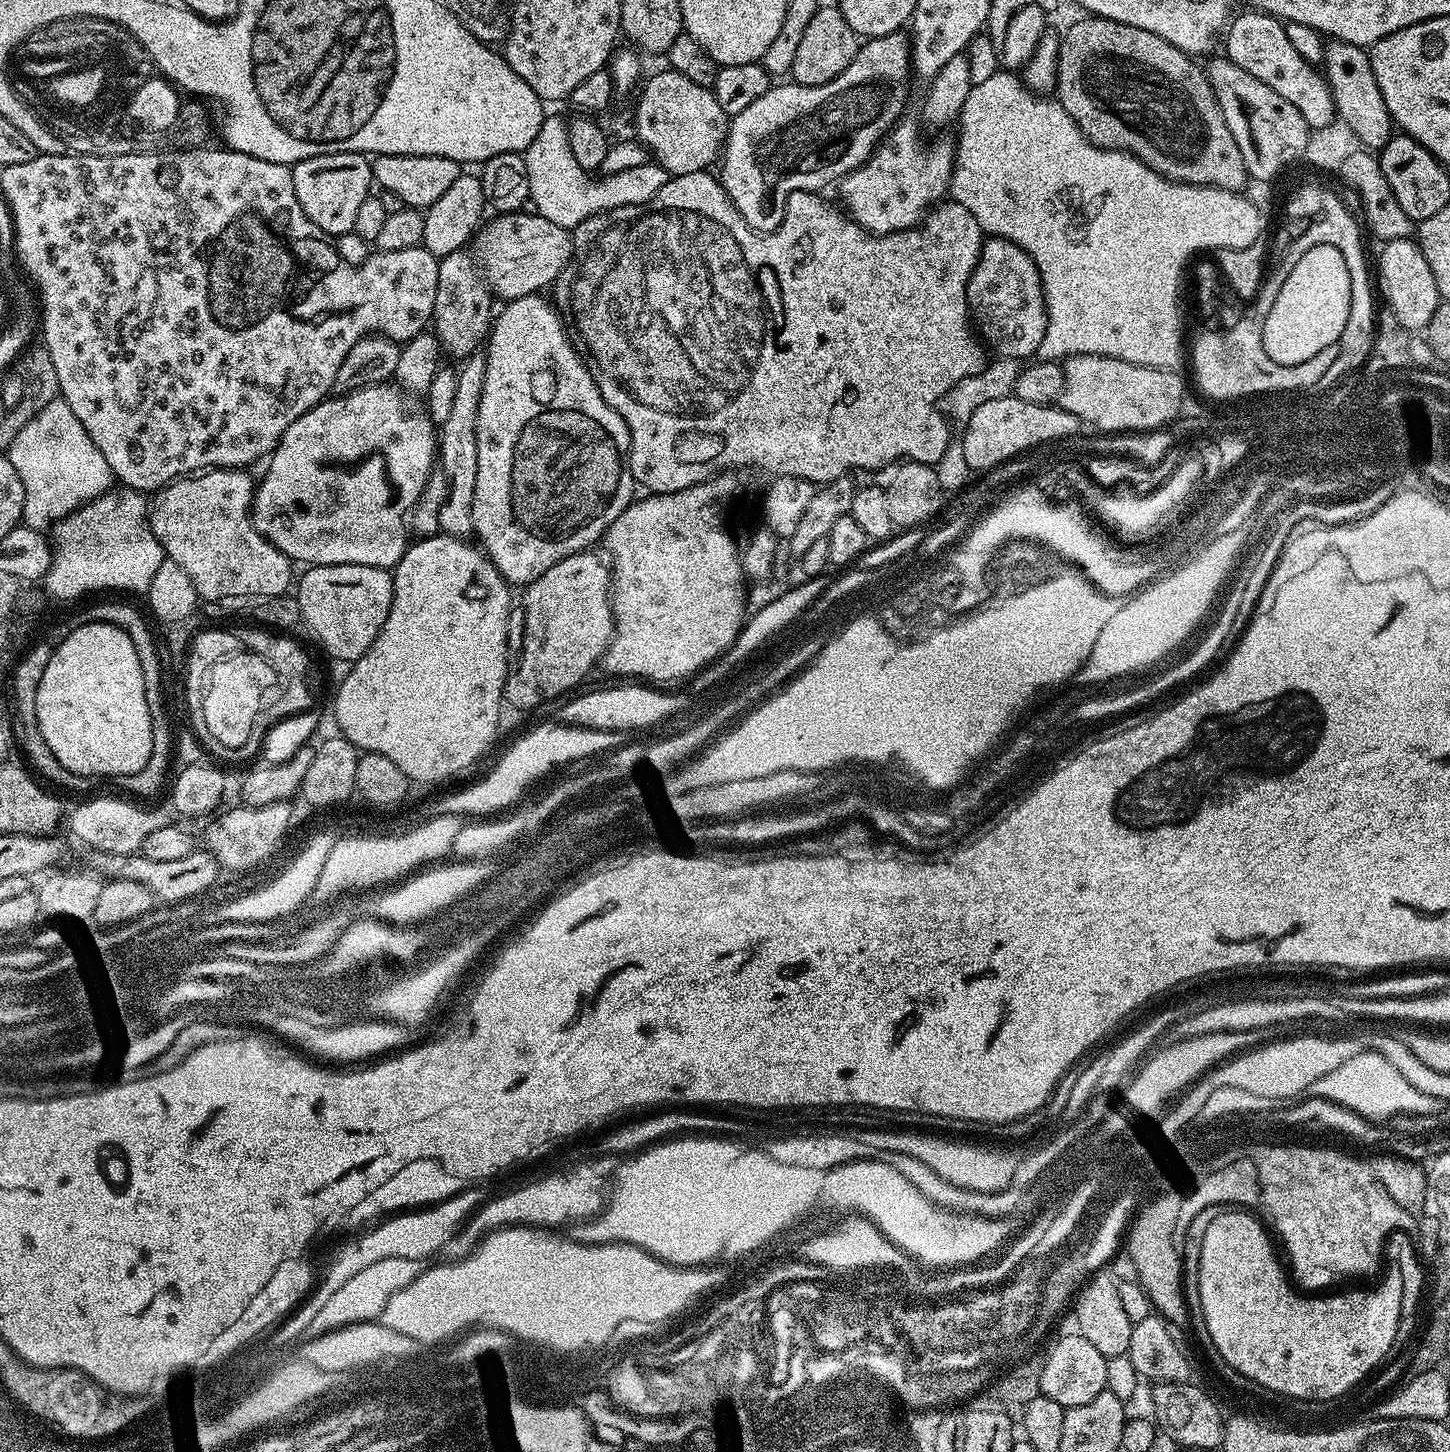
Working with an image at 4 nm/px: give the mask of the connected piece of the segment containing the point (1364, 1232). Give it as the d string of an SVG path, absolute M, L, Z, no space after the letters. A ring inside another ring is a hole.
M1294 1148L1294 1150L1268 1150L1268 1151L1263 1151L1263 1152L1262 1152L1262 1153L1261 1153L1261 1154L1260 1154L1260 1180L1264 1180L1264 1200L1268 1200L1268 1206L1267 1206L1267 1208L1265 1208L1265 1209L1264 1209L1264 1212L1265 1212L1265 1213L1267 1213L1267 1215L1268 1215L1268 1216L1269 1216L1269 1217L1272 1217L1272 1224L1273 1224L1273 1226L1274 1226L1274 1227L1276 1227L1276 1232L1277 1232L1277 1234L1278 1234L1278 1235L1280 1235L1280 1240L1281 1240L1281 1242L1282 1242L1282 1243L1284 1243L1284 1248L1285 1248L1285 1250L1286 1250L1286 1251L1288 1251L1288 1260L1289 1260L1289 1261L1288 1261L1288 1260L1287 1260L1287 1263L1288 1263L1288 1264L1289 1264L1289 1265L1290 1265L1290 1272L1291 1272L1291 1275L1292 1275L1292 1276L1293 1276L1293 1277L1294 1277L1294 1280L1295 1280L1295 1276L1294 1276L1294 1275L1296 1275L1296 1280L1297 1280L1297 1281L1296 1281L1296 1280L1295 1280L1295 1283L1296 1283L1296 1284L1297 1284L1297 1285L1299 1285L1299 1287L1300 1287L1300 1288L1301 1288L1301 1289L1304 1289L1304 1290L1328 1290L1328 1289L1331 1289L1331 1288L1328 1288L1328 1287L1330 1287L1330 1286L1331 1286L1331 1284L1332 1284L1332 1283L1334 1283L1334 1282L1335 1282L1335 1280L1336 1280L1336 1279L1340 1279L1340 1280L1348 1280L1348 1279L1350 1279L1350 1278L1351 1278L1351 1276L1365 1276L1365 1277L1366 1277L1366 1278L1368 1278L1368 1277L1371 1277L1371 1276L1372 1276L1372 1275L1373 1275L1373 1273L1372 1273L1372 1264L1374 1264L1374 1265L1375 1265L1375 1266L1377 1266L1377 1267L1379 1267L1379 1268L1380 1268L1380 1267L1381 1267L1381 1264L1382 1264L1382 1257L1383 1257L1383 1256L1384 1256L1384 1255L1385 1255L1385 1253L1384 1253L1384 1245L1385 1245L1385 1240L1386 1240L1386 1239L1387 1239L1387 1237L1388 1237L1388 1236L1389 1236L1389 1235L1391 1235L1391 1233L1392 1233L1392 1232L1406 1232L1406 1233L1409 1233L1409 1234L1412 1234L1412 1233L1415 1233L1415 1231L1414 1231L1414 1230L1415 1230L1415 1228L1416 1228L1416 1220L1417 1220L1417 1217L1416 1217L1416 1216L1415 1216L1415 1215L1413 1215L1413 1213L1411 1213L1411 1212L1407 1212L1407 1211L1406 1211L1406 1210L1402 1210L1402 1206L1398 1206L1398 1202L1394 1202L1394 1198L1390 1198L1390 1194L1386 1194L1386 1190L1383 1190L1383 1191L1382 1191L1382 1192L1380 1192L1380 1186L1381 1186L1381 1185L1382 1185L1382 1182L1378 1182L1378 1178L1374 1178L1374 1177L1373 1177L1373 1176L1368 1176L1368 1168L1360 1168L1360 1158L1357 1158L1357 1157L1356 1157L1356 1156L1355 1156L1355 1155L1353 1155L1353 1156L1350 1156L1350 1154L1349 1154L1349 1153L1348 1153L1348 1152L1347 1152L1347 1151L1344 1151L1344 1150L1342 1150L1342 1151L1341 1151L1341 1153L1340 1153L1340 1154L1339 1154L1339 1155L1338 1155L1338 1156L1332 1156L1332 1152L1317 1152L1317 1151L1301 1151L1301 1150L1296 1150L1296 1148ZM1352 1240L1361 1240L1361 1244L1360 1244L1360 1245L1358 1245L1358 1246L1357 1246L1357 1248L1356 1248L1356 1244L1355 1244L1355 1242L1354 1242L1354 1241L1352 1241ZM1355 1248L1356 1248L1356 1252L1357 1252L1357 1254L1358 1254L1358 1255L1360 1255L1360 1256L1352 1256L1352 1251L1354 1251L1354 1250L1355 1250Z

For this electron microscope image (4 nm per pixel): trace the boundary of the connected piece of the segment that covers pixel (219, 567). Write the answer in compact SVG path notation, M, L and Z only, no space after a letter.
M239 468L205 470L199 474L181 476L151 497L148 524L152 527L154 538L158 538L165 557L178 562L178 566L186 570L201 601L215 602L235 596L283 596L293 587L293 561L277 550L265 536L259 536L252 524L250 513L254 480L252 484L248 474Z

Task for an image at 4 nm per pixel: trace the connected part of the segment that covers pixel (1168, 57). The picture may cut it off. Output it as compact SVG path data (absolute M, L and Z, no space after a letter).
M1085 15L1085 20L1069 26L1062 32L1060 39L1060 53L1057 56L1056 81L1054 87L1055 99L1074 118L1078 130L1091 144L1097 144L1099 148L1117 148L1120 152L1129 152L1131 156L1137 156L1150 170L1162 174L1167 180L1173 180L1179 184L1212 184L1216 188L1225 188L1231 192L1240 192L1244 183L1249 183L1250 177L1246 170L1246 162L1242 162L1242 150L1238 150L1238 142L1234 142L1234 134L1230 134L1230 126L1226 126L1226 118L1222 118L1222 110L1216 101L1214 90L1208 81L1208 73L1203 67L1200 68L1195 59L1188 53L1178 50L1166 38L1158 34L1150 33L1149 30L1138 29L1137 26L1130 26L1122 22L1110 21L1104 17Z

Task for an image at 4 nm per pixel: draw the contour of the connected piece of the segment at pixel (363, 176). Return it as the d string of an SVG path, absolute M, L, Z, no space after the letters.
M335 152L299 160L291 169L294 194L298 194L298 206L306 210L306 218L328 238L352 231L358 209L374 188L369 157L362 152Z

